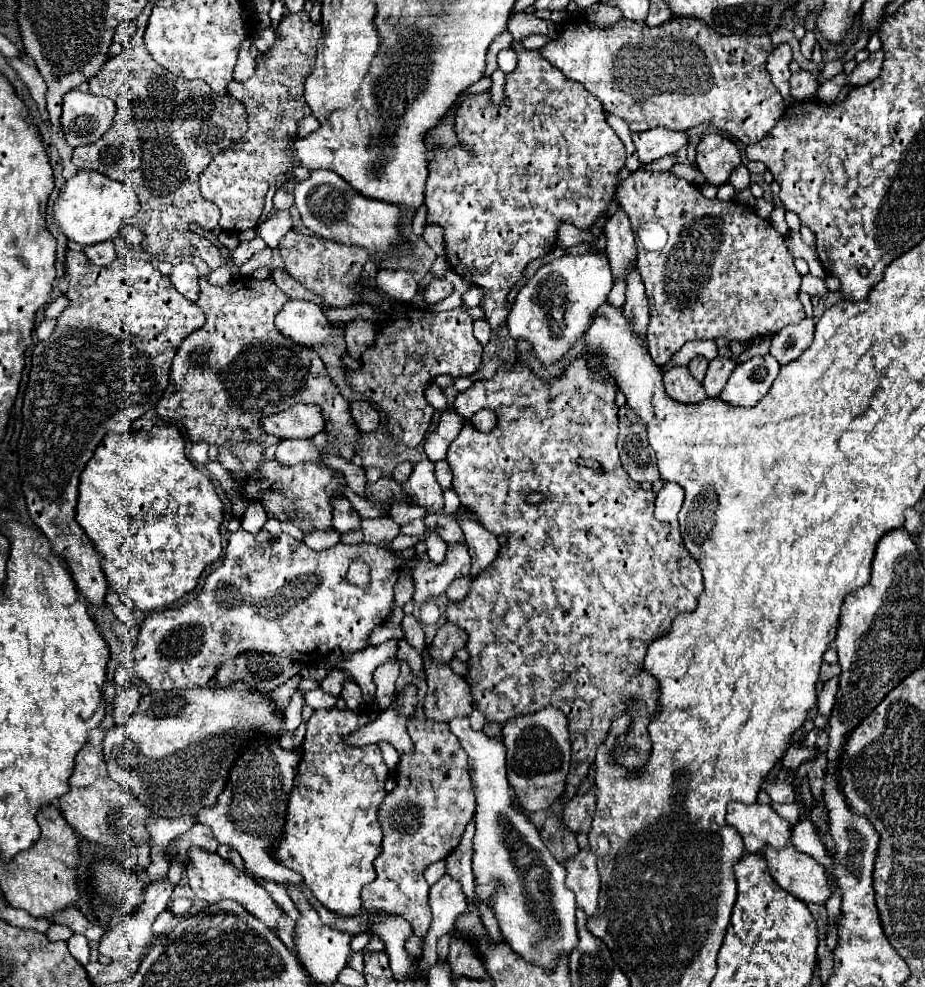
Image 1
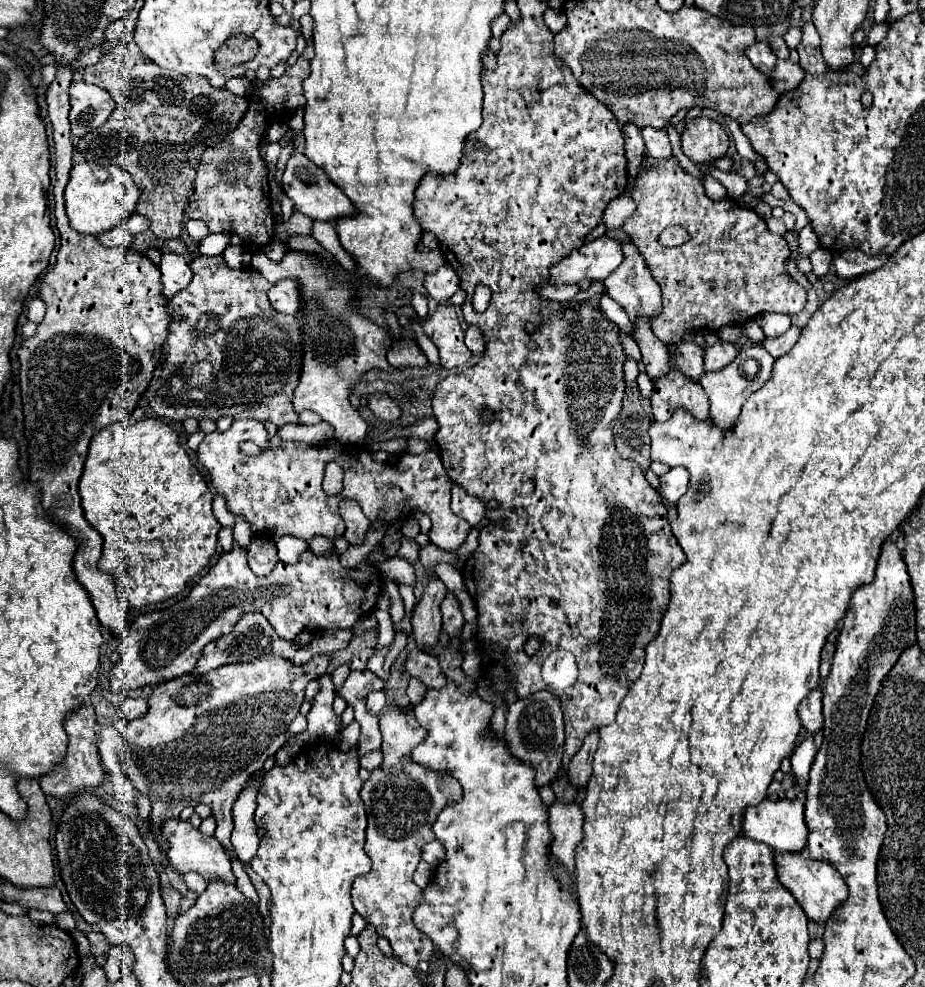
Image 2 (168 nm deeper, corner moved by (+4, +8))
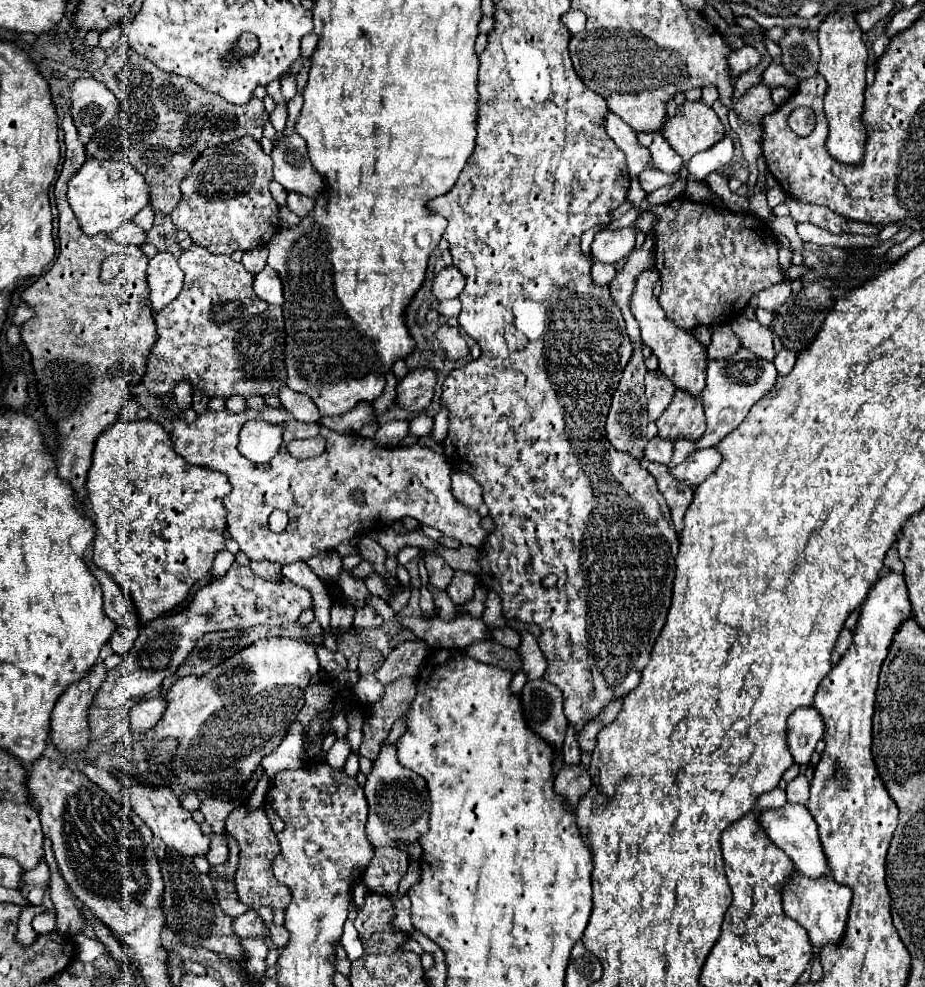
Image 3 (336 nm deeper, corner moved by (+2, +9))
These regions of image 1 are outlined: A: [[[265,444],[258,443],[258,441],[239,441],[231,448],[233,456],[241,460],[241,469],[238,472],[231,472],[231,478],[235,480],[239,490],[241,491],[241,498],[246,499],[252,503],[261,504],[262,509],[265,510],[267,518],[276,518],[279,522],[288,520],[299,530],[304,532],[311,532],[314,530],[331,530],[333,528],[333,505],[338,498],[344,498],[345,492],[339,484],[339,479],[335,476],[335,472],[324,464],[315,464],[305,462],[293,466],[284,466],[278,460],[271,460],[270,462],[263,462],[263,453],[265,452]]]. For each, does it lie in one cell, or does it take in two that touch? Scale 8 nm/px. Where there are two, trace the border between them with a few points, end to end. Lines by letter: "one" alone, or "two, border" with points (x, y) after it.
A: one

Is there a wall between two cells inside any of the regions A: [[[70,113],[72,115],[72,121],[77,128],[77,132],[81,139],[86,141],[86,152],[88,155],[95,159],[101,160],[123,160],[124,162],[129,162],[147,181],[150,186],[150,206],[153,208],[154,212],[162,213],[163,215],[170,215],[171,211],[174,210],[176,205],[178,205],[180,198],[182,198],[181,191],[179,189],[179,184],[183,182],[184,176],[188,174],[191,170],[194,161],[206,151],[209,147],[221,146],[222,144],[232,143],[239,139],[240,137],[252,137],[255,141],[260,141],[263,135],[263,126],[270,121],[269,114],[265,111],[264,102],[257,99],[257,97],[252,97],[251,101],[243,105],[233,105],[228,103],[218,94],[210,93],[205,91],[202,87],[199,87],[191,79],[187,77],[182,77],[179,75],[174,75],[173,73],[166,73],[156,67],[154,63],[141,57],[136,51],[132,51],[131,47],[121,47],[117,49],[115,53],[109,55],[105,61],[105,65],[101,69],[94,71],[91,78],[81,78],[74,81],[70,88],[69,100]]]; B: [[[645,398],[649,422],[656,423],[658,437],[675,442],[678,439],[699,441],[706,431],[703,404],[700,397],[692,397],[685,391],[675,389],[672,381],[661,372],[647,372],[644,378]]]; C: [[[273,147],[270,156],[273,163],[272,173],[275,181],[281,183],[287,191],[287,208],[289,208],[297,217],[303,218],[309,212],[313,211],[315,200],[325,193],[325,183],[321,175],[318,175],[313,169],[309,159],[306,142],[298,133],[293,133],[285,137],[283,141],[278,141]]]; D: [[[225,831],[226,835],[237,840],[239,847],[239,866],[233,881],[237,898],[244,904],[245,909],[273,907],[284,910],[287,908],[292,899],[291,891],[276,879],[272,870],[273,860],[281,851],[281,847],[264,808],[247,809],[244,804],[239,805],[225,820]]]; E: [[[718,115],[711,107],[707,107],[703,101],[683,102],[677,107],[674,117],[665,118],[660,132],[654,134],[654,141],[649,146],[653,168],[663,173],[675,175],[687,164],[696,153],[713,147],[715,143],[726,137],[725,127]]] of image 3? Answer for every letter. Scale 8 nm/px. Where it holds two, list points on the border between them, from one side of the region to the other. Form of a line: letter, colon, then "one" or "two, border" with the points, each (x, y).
A: two, border (92, 77), (101, 82), (114, 95), (118, 100), (119, 107), (108, 123), (86, 139)
B: two, border (675, 389), (666, 409), (656, 419), (656, 422)
C: two, border (287, 192), (293, 190), (310, 196), (314, 200)
D: one
E: two, border (660, 132), (672, 148), (684, 163)

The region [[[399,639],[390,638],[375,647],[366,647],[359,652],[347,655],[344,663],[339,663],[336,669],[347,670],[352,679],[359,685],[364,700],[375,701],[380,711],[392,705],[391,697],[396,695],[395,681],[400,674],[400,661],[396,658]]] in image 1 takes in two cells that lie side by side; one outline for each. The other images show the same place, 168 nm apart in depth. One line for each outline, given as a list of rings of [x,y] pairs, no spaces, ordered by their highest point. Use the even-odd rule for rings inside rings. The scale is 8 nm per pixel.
[[[390,638],[390,640],[386,640],[375,647],[366,647],[359,652],[347,655],[344,663],[339,663],[336,669],[347,670],[354,682],[359,685],[364,700],[369,703],[373,702],[375,701],[374,694],[376,691],[373,672],[383,662],[396,657],[398,643],[399,639]]]
[[[390,658],[375,668],[373,682],[376,686],[374,699],[380,711],[392,705],[391,697],[396,695],[395,681],[400,674],[400,661],[398,658]]]

